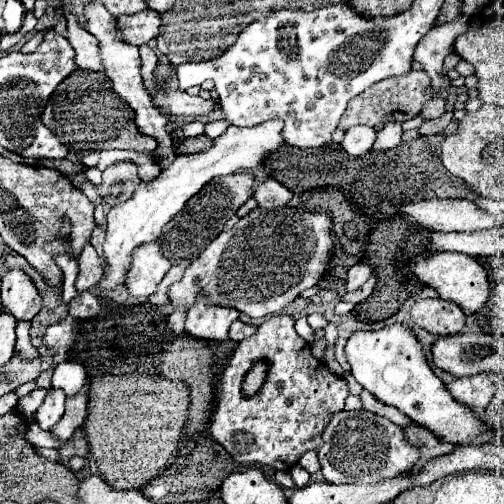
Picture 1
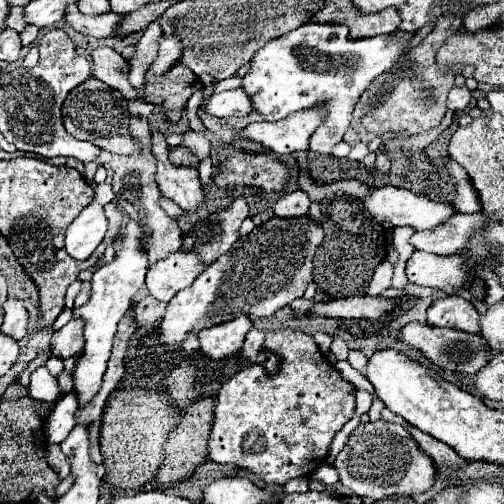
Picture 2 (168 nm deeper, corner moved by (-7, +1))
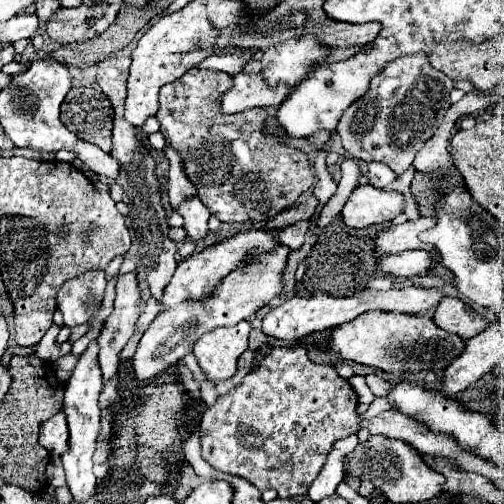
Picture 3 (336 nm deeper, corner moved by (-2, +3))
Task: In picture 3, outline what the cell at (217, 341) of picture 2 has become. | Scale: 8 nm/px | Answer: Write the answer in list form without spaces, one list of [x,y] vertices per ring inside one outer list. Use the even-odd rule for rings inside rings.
[[[240,321],[234,327],[218,327],[196,341],[194,355],[210,381],[216,383],[236,373],[236,361],[248,349],[248,333],[250,323]]]

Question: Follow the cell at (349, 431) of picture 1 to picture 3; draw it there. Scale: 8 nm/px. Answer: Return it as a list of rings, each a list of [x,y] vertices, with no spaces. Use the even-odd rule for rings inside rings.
[[[370,435],[368,441],[360,443],[352,453],[346,455],[346,459],[348,479],[362,481],[362,477],[370,477],[370,481],[374,481],[374,489],[382,491],[392,503],[420,503],[432,499],[442,491],[444,485],[444,479],[424,463],[422,455],[412,445],[392,437]]]

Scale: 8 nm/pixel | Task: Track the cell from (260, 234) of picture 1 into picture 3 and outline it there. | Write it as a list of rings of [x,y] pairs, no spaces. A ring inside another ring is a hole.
[[[278,243],[270,253],[264,253],[258,257],[258,261],[250,261],[250,265],[244,265],[242,269],[234,269],[230,277],[224,277],[214,291],[214,297],[208,297],[206,301],[184,301],[182,305],[170,307],[162,311],[146,329],[146,333],[140,339],[138,351],[134,353],[134,373],[138,381],[148,381],[156,375],[160,375],[170,365],[178,363],[180,357],[192,351],[198,337],[204,333],[216,329],[216,327],[232,327],[242,319],[248,319],[252,313],[256,313],[262,307],[268,307],[274,297],[278,297],[284,289],[284,269],[286,259],[290,255],[290,249],[286,245]]]

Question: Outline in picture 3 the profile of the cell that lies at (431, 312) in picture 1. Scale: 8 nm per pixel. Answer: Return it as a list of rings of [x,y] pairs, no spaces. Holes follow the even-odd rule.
[[[444,297],[438,303],[434,313],[434,323],[444,331],[460,335],[462,339],[472,339],[488,325],[480,313],[470,309],[458,297]]]

